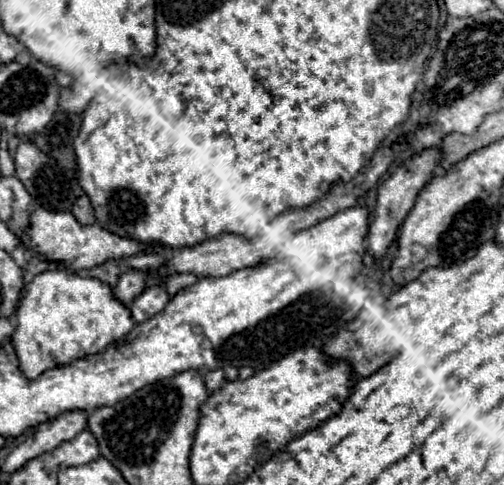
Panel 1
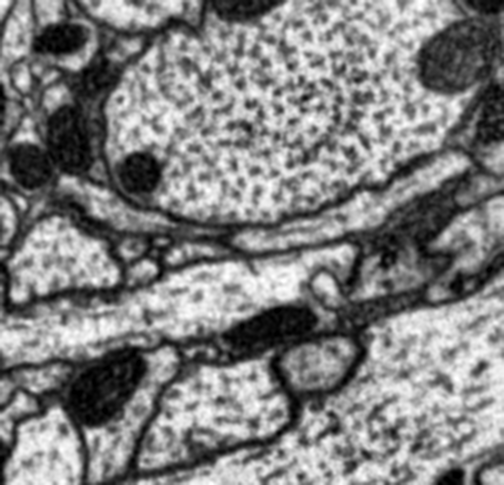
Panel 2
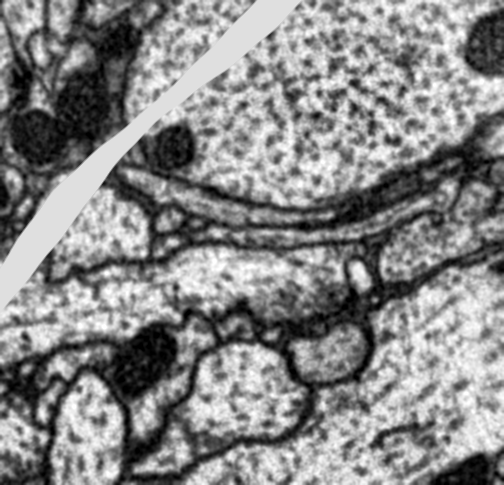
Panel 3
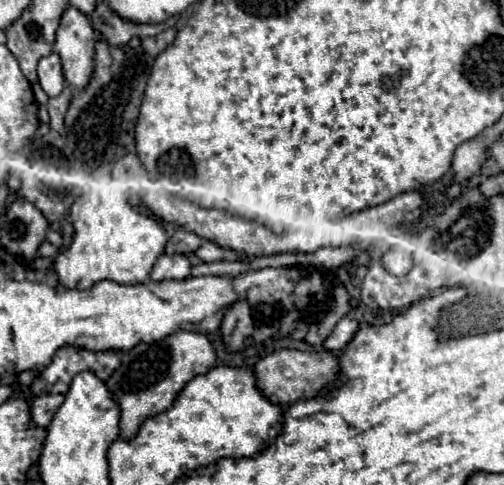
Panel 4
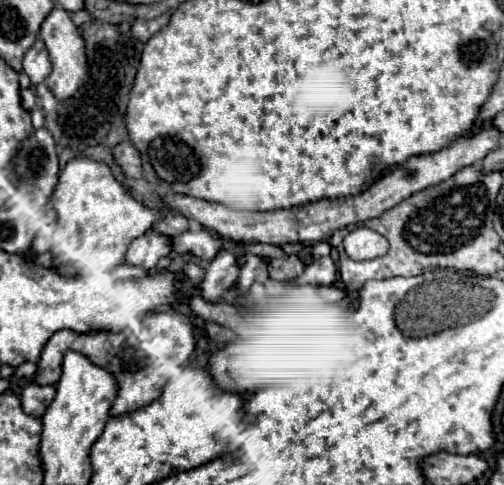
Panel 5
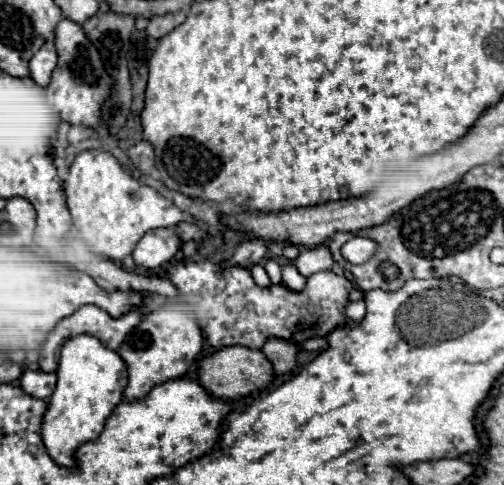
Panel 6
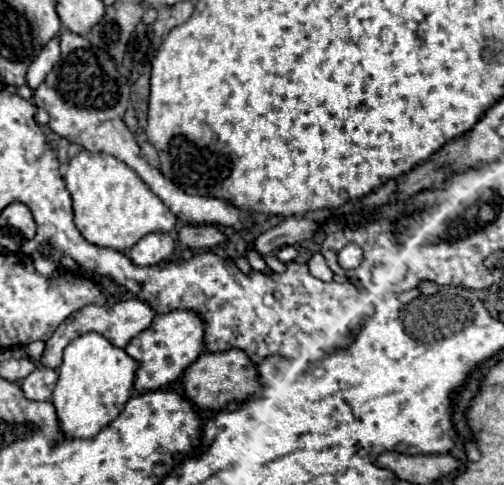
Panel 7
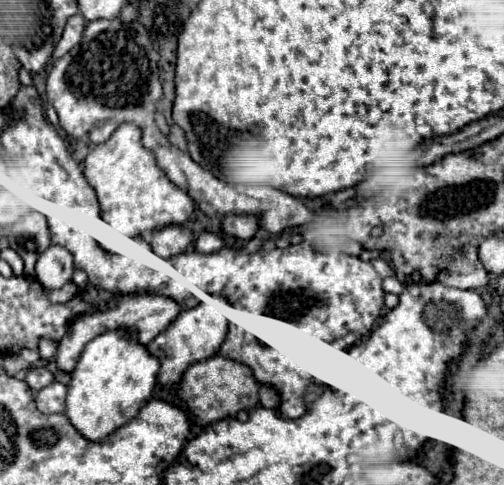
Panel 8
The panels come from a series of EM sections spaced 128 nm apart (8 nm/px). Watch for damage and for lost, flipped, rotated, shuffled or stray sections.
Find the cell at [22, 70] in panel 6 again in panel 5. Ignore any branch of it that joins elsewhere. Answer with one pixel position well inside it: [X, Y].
[12, 23]

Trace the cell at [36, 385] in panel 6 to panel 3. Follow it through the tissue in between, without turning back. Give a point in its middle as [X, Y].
[44, 412]

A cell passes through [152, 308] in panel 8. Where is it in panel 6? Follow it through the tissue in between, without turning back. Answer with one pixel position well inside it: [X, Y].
[92, 320]

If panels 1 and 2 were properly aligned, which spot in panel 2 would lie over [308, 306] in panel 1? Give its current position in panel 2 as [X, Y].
[291, 312]

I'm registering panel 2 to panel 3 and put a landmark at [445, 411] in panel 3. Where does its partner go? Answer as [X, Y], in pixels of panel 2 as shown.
[413, 428]

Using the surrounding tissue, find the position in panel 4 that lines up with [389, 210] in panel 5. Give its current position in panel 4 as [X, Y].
[405, 224]

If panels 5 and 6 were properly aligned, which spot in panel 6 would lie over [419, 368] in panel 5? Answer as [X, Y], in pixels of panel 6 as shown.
[423, 373]

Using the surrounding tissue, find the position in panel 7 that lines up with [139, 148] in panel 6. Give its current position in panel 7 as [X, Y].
[135, 153]

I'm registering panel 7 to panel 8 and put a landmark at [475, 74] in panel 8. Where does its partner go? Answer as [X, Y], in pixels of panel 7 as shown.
[464, 86]

